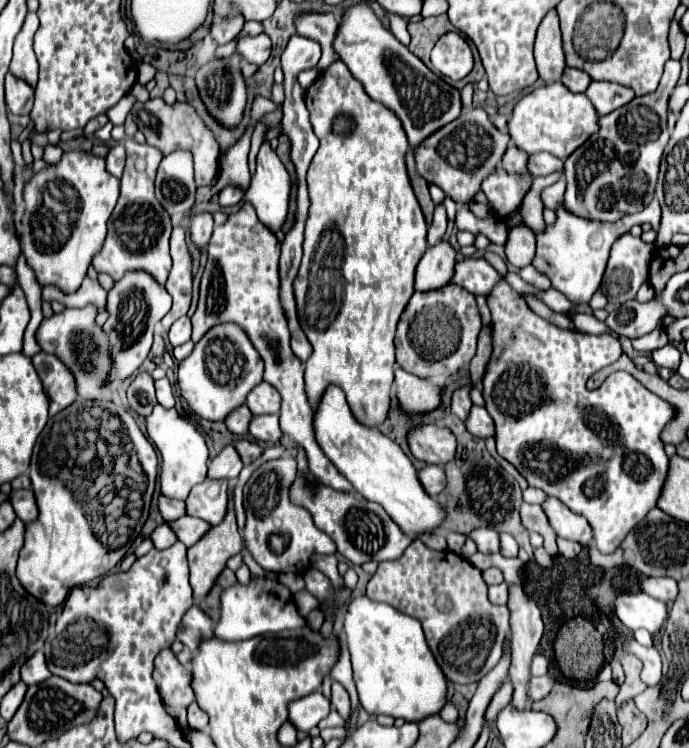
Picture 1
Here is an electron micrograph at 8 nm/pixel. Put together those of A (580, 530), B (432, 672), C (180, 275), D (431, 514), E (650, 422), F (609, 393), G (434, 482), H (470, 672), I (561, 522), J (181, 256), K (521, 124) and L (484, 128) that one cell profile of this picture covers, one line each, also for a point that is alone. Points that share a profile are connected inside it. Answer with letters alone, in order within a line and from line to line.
A I
B
C J
D
E F
G
H
K
L

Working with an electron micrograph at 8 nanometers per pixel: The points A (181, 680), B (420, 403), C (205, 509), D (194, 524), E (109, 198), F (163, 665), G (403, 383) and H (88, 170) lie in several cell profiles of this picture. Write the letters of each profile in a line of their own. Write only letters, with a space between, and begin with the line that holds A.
A F
B G
C
D
E H

